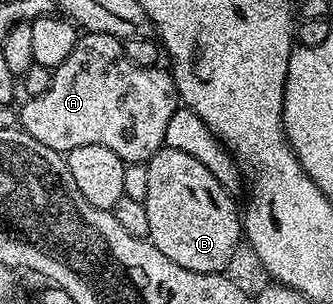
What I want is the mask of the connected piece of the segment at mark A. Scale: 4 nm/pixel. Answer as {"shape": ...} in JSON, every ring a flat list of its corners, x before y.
{"shape":[[85,33,77,40,77,48,67,57,67,61,63,61,52,72,53,83,49,87,47,93,43,95,34,95,26,98,25,104,22,105,21,111,19,107,19,123,20,126,31,137,35,137,35,141,43,141,43,145,47,145,51,149,68,153,71,149,75,149,79,145,87,145,88,143,103,143,106,145,116,144,116,139,121,135,121,115,129,115,129,155,127,159,129,163,148,164,149,159,157,151,165,146,165,134,167,133,167,124,170,123,171,117,176,113,179,106,179,96,177,94,177,86,173,80,172,74,168,70,161,71,160,66,155,67,137,67,131,61,131,57,125,55,125,44,120,39,111,37,110,35,95,35]]}

